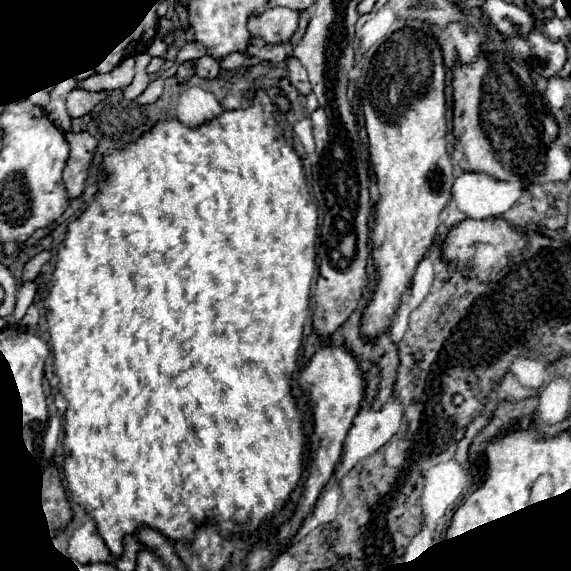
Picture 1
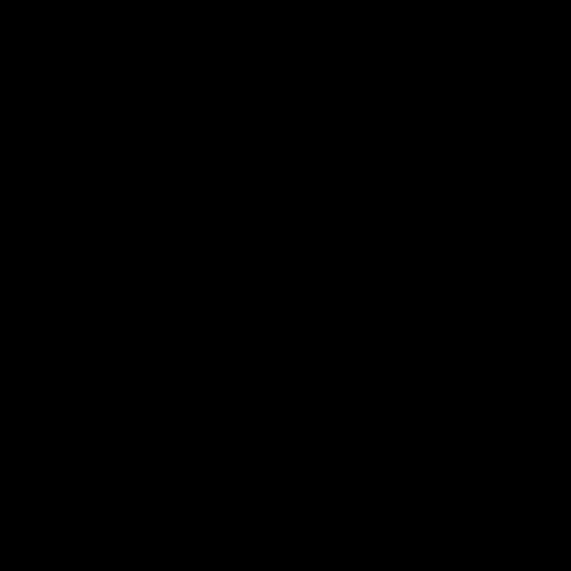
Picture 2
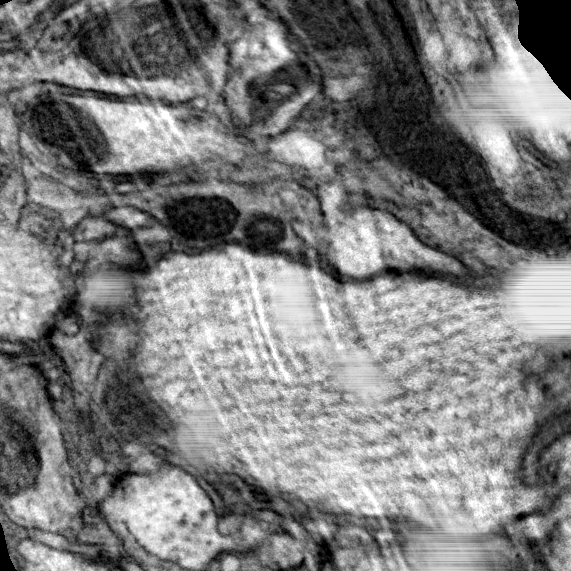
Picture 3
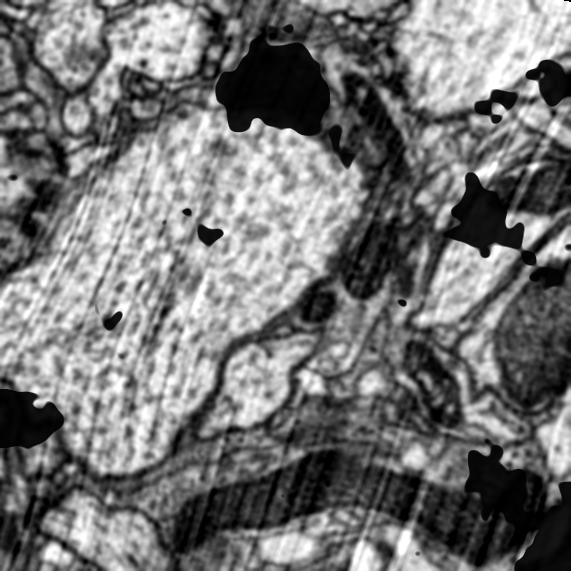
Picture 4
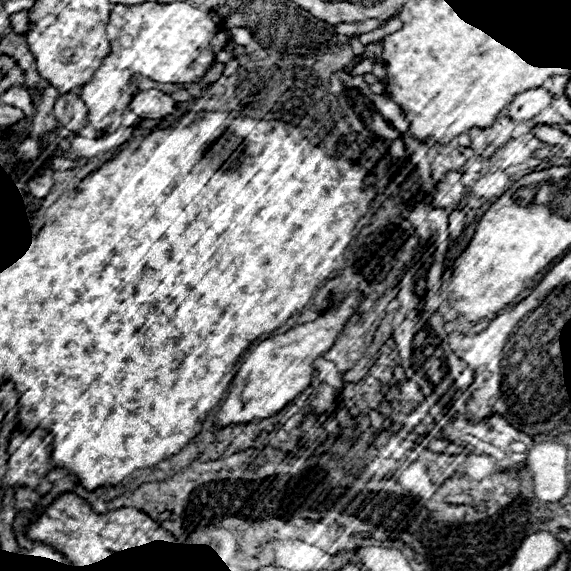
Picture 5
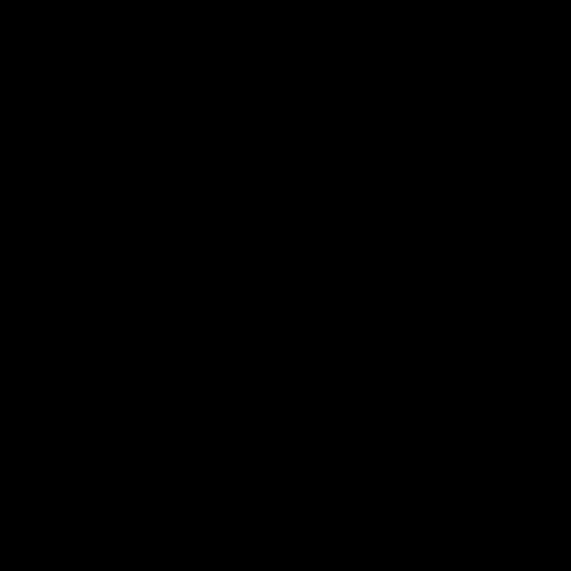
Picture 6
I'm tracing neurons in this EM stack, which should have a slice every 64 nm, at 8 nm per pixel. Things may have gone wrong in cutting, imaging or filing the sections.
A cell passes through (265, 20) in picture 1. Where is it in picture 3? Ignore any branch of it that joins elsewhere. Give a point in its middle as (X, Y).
(37, 221)

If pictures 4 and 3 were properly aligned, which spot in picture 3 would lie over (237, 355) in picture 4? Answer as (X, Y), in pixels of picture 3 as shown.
(347, 269)

